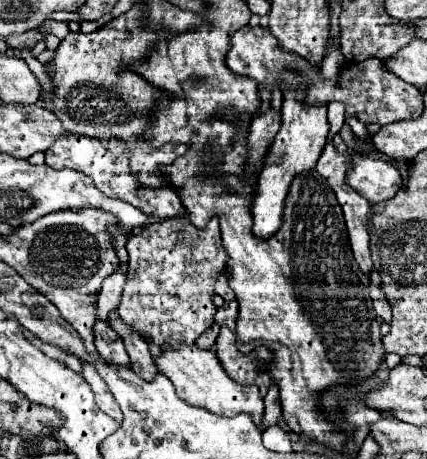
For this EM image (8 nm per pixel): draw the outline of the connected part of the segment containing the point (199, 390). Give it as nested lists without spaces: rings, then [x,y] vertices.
[[[161,347],[161,353],[153,359],[155,367],[159,369],[159,373],[163,373],[165,377],[169,377],[177,389],[177,395],[195,405],[195,407],[203,407],[215,415],[223,415],[223,417],[235,417],[239,413],[247,413],[253,417],[255,425],[261,427],[261,417],[263,417],[263,399],[259,395],[259,389],[253,387],[245,387],[235,383],[221,367],[217,355],[213,349],[201,349],[201,347]]]

